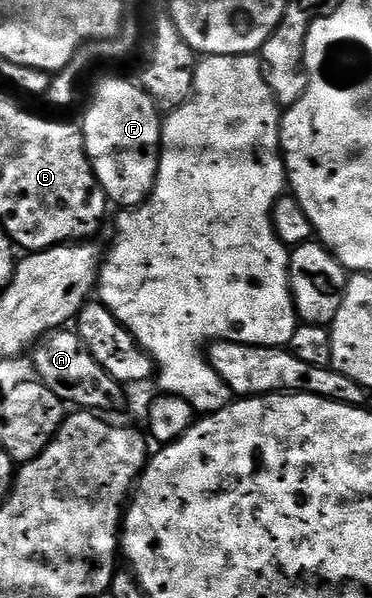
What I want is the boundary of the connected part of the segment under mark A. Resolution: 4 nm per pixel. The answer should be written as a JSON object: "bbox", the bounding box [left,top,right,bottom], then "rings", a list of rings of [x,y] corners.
{"bbox":[33,329,125,411],"rings":[[[71,329],[58,330],[48,334],[33,350],[33,365],[38,380],[47,385],[66,404],[83,411],[107,411],[117,409],[125,401],[124,386],[111,377],[95,359]]]}

